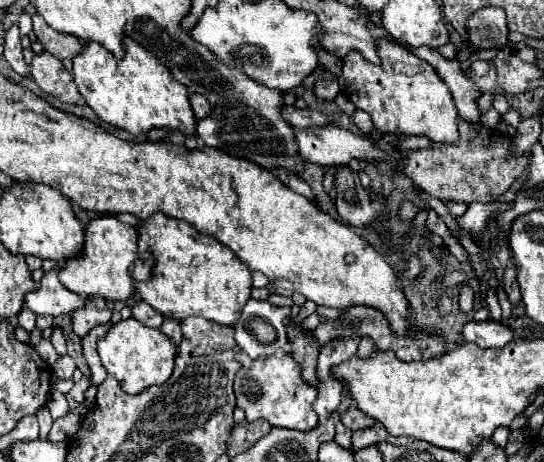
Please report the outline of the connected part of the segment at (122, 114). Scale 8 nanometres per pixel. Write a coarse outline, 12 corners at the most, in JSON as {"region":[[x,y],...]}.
{"region":[[125,40],[89,42],[75,84],[95,114],[141,136],[197,136],[187,88]]}

